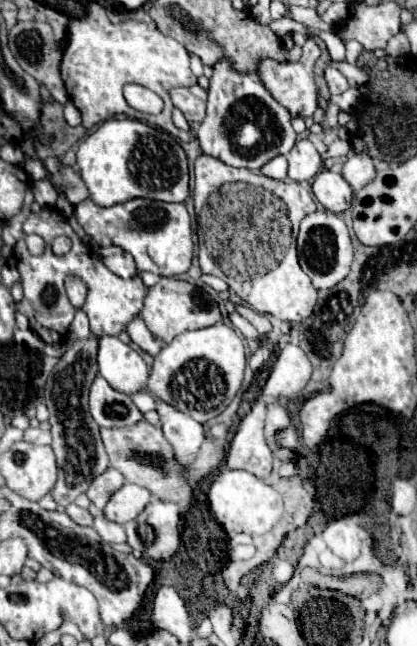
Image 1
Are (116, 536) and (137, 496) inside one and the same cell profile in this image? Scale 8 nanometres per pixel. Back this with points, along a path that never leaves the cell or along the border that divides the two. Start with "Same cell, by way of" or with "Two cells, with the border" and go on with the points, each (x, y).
Two cells, with the border (95, 517), (103, 515), (109, 521), (118, 523), (125, 529)

